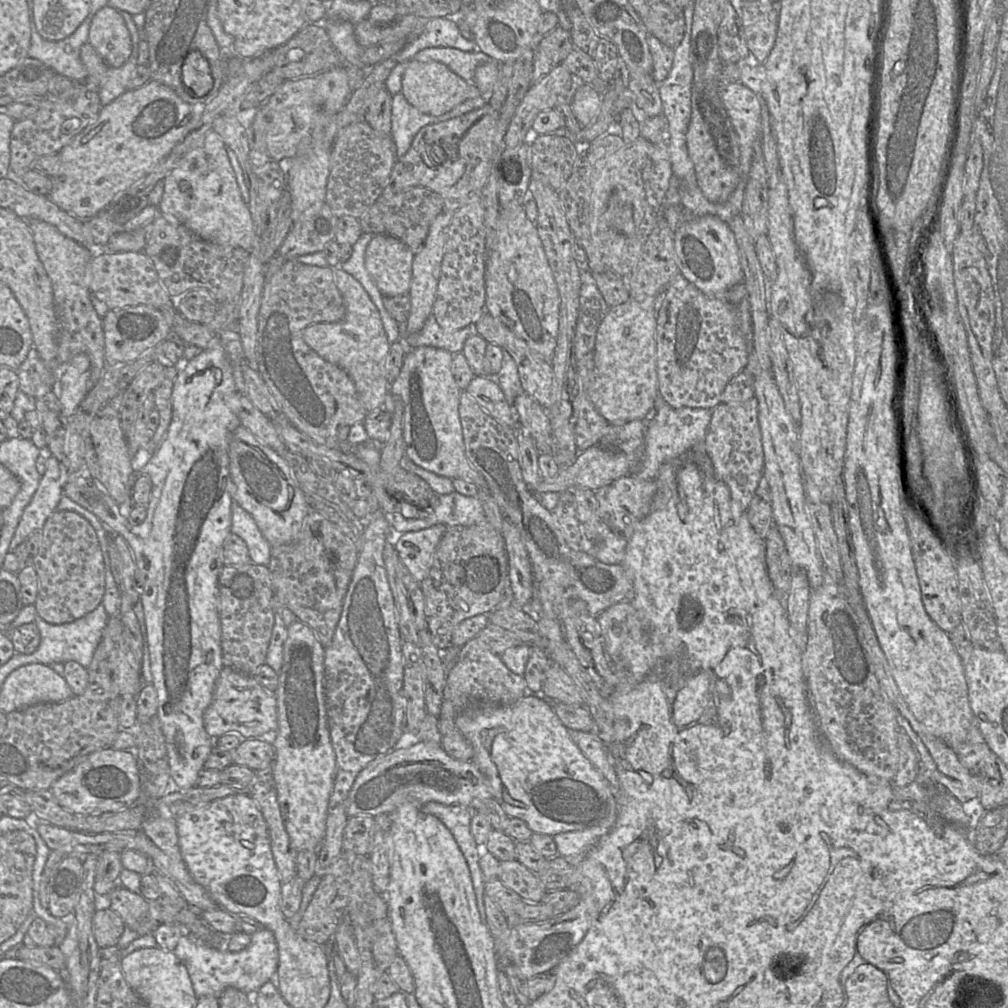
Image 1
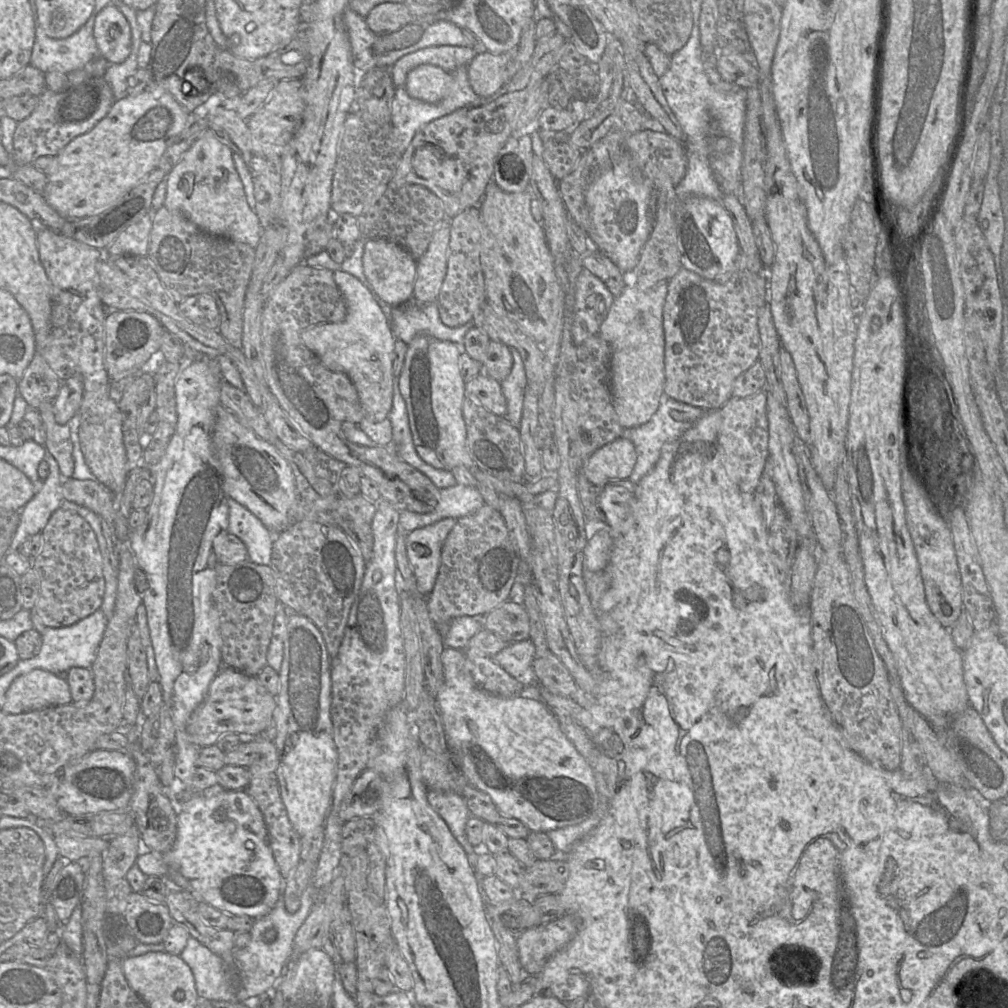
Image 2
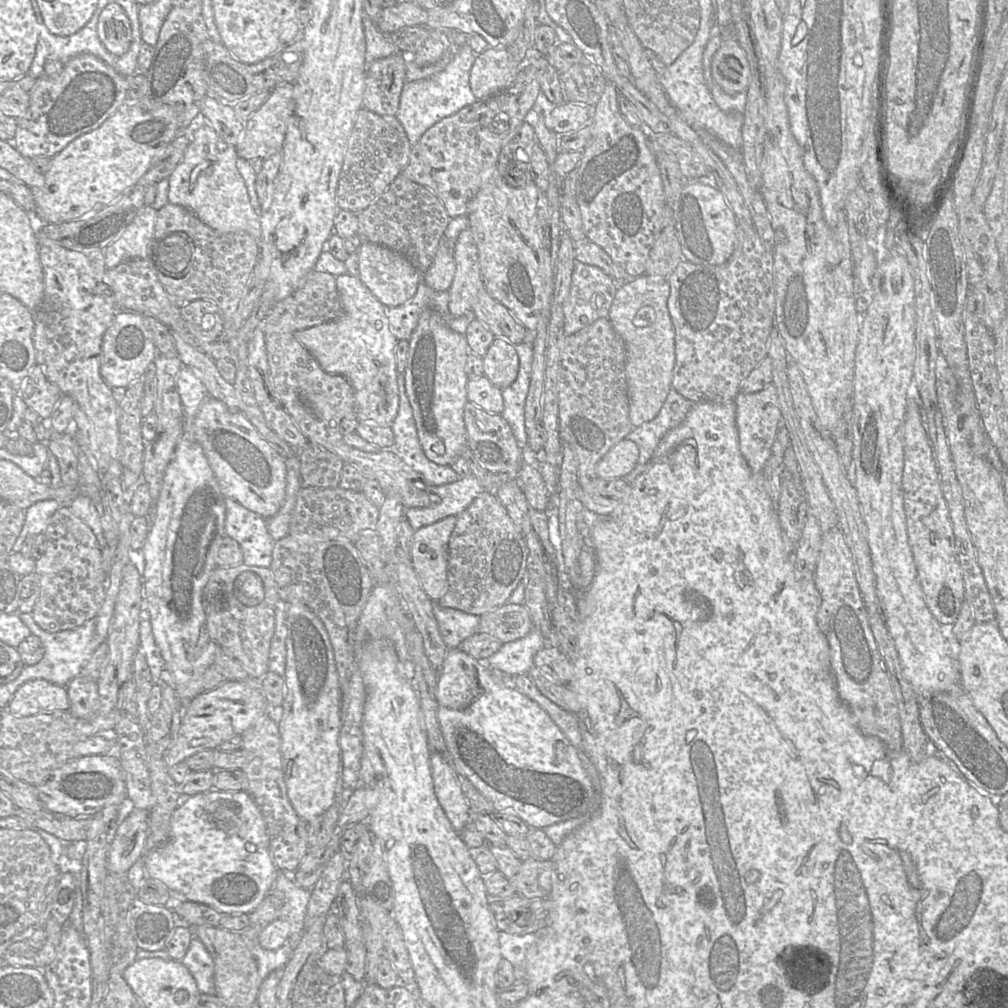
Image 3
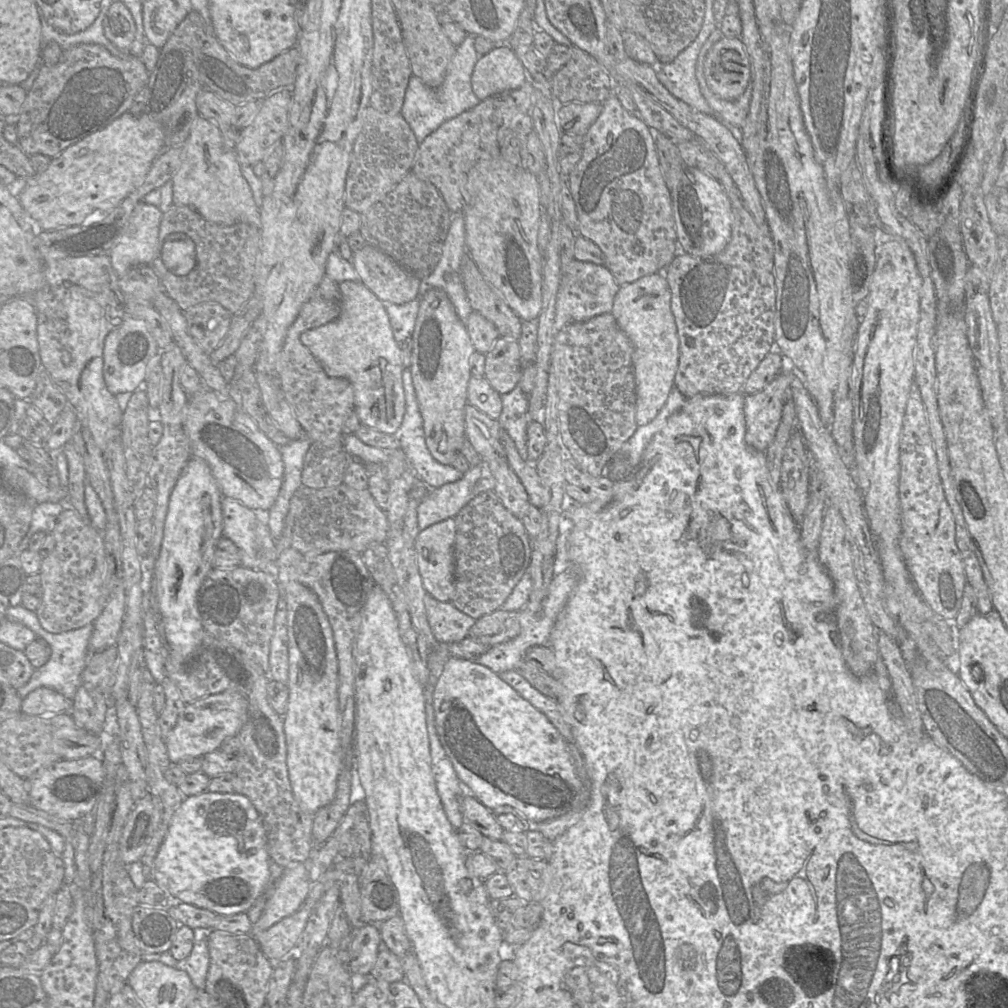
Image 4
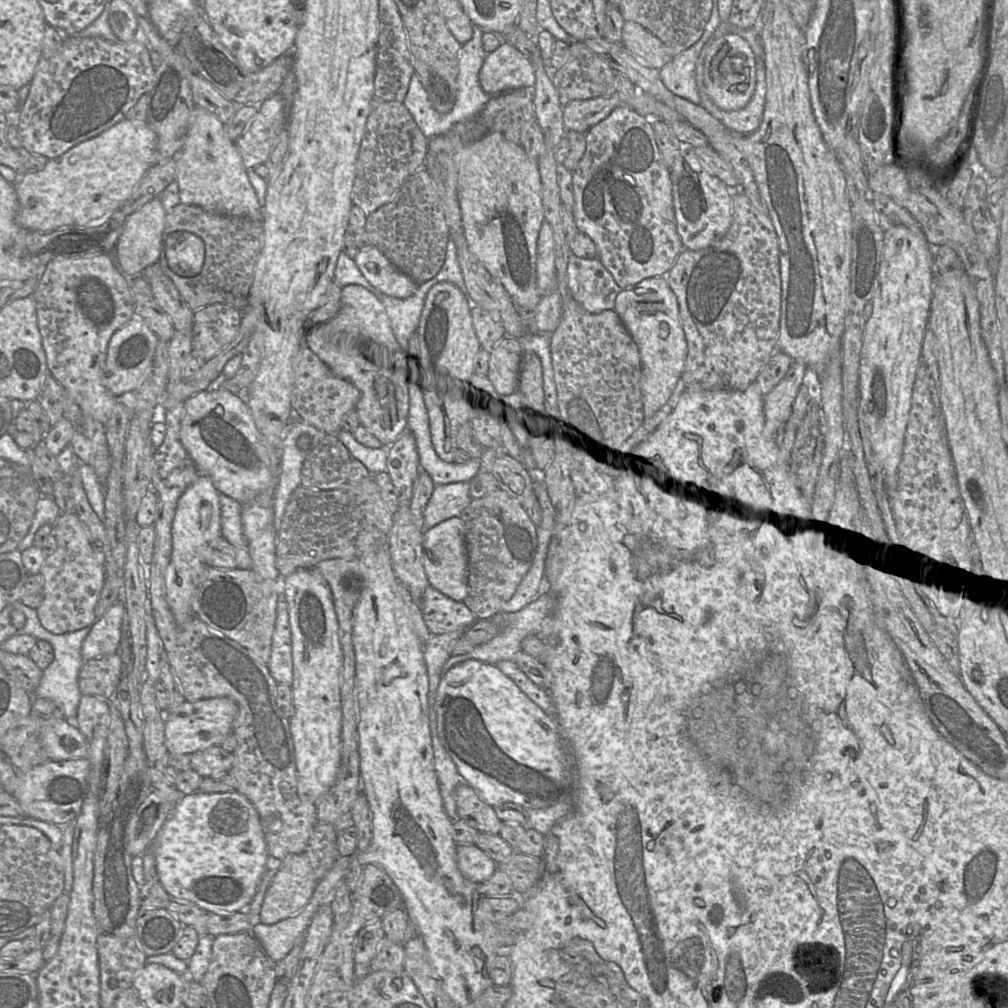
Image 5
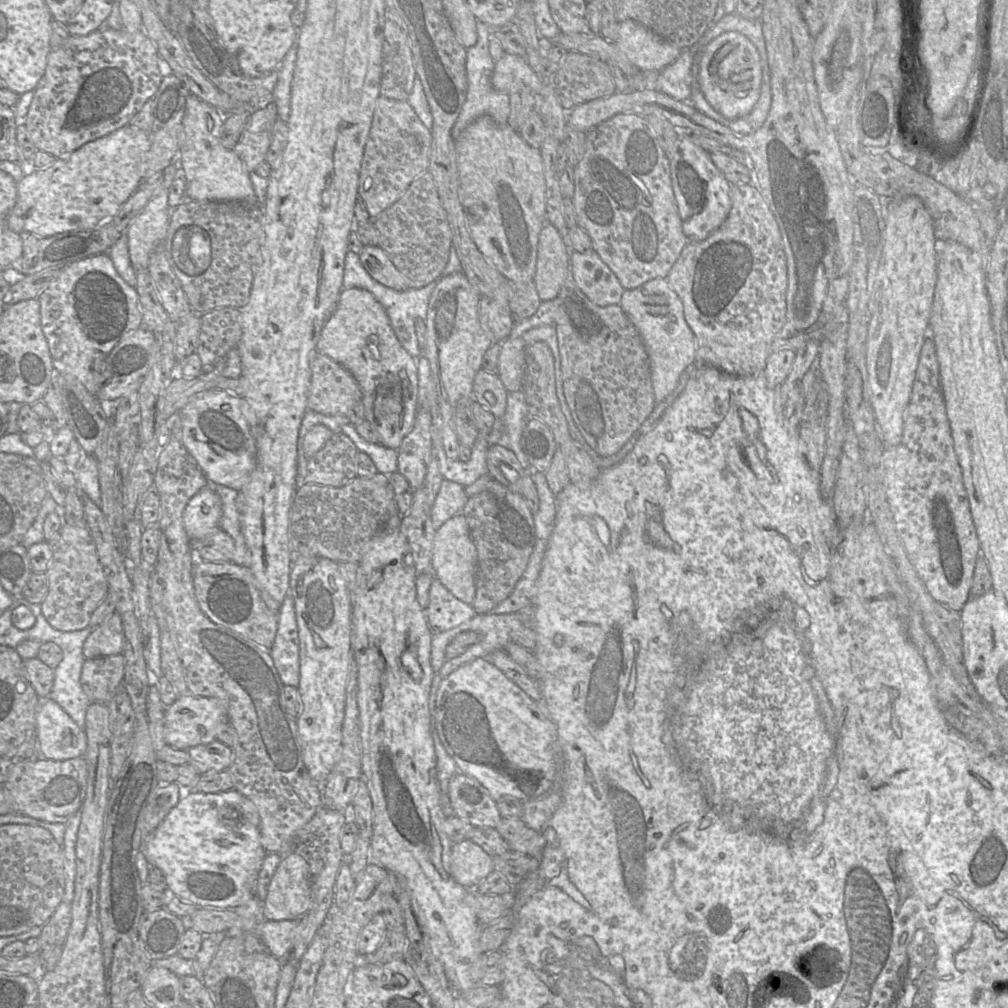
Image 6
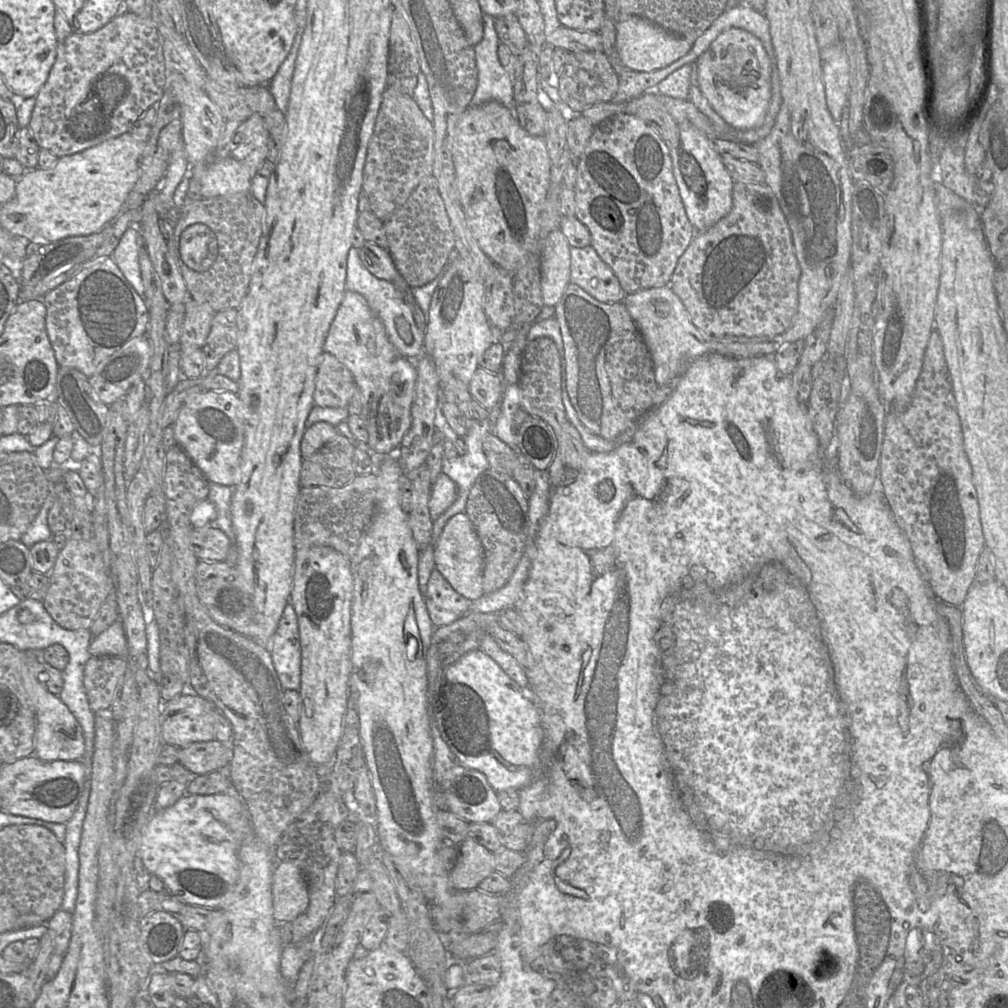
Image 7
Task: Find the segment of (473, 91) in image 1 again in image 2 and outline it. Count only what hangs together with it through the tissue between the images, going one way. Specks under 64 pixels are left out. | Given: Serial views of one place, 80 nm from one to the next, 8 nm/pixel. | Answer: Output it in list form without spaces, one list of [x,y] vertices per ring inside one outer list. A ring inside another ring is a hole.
[[[421,64],[408,73],[404,87],[410,97],[436,104],[449,94],[452,83],[451,72],[432,64]]]

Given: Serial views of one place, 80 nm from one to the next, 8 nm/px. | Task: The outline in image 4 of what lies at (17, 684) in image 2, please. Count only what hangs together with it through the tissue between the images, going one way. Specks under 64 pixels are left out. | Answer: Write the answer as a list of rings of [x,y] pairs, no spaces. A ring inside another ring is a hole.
[[[39,687],[22,700],[21,712],[32,716],[70,714],[71,708],[72,701],[59,692],[48,687]]]

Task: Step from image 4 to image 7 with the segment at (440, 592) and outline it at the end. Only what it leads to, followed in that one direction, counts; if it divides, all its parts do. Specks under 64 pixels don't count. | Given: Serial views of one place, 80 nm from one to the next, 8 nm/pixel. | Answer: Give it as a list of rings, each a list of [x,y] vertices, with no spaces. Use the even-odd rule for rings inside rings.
[[[465,513],[454,515],[446,523],[434,547],[434,561],[435,569],[460,595],[470,601],[475,601],[484,595],[484,548],[471,520]]]

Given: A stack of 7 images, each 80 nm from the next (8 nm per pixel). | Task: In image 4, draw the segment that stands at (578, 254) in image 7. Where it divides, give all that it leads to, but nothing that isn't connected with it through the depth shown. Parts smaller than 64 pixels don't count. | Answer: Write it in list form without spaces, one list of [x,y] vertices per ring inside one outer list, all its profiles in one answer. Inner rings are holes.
[[[573,259],[561,276],[556,299],[554,335],[568,324],[610,313],[619,288],[620,285],[606,266]]]

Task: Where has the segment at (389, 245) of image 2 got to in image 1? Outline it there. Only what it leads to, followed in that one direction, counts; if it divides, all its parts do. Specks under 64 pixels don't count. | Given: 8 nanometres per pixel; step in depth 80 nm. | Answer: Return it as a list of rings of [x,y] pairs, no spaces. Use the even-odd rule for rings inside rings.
[[[375,235],[367,245],[365,267],[384,296],[406,295],[412,278],[414,253],[389,235]]]

